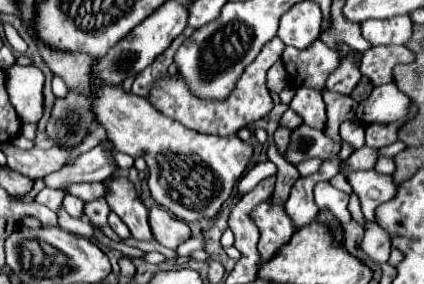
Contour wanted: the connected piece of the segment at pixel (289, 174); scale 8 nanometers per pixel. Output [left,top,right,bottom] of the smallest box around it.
[267,143,300,205]

